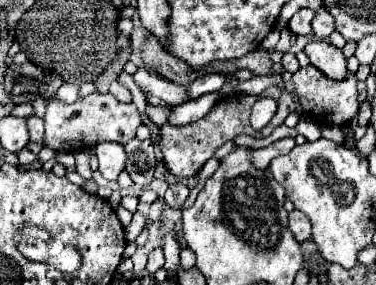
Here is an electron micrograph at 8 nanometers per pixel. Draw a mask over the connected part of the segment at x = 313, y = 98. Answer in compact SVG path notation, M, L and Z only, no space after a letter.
M305 66L299 68L293 74L293 84L295 84L295 94L299 98L299 104L305 112L305 116L309 116L311 120L321 120L321 116L325 118L325 122L331 124L347 124L353 120L353 116L359 110L359 100L357 100L357 78L355 74L347 74L343 80L329 80L325 74L321 74L321 70L317 70L315 66Z

